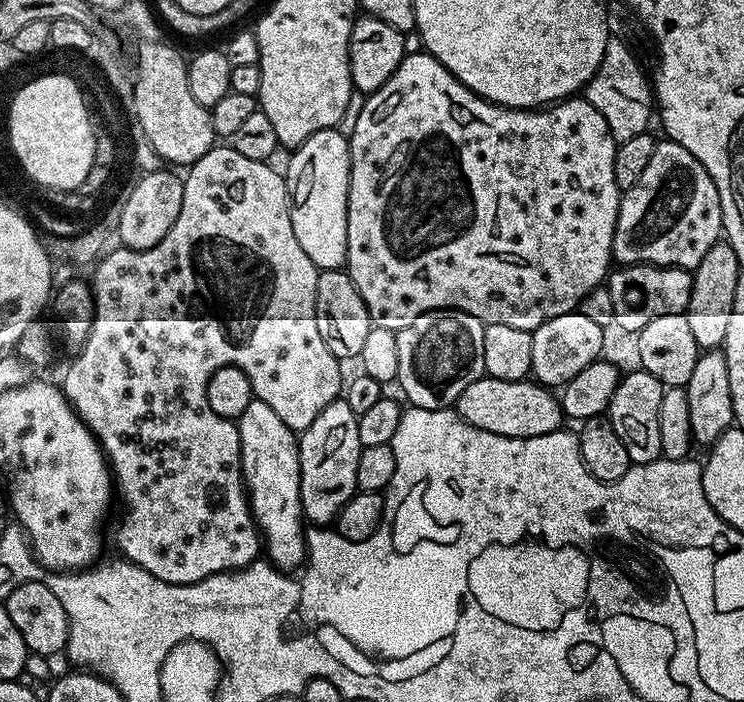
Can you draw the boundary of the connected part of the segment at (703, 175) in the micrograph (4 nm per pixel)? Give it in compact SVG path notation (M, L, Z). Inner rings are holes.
M661 139L642 178L621 195L612 258L617 265L655 264L657 268L694 270L721 239L724 219L710 174L682 146Z

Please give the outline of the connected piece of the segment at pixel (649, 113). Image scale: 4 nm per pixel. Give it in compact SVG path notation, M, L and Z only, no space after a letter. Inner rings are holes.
M609 38L606 42L606 54L602 58L602 62L598 66L598 70L594 74L594 78L590 78L586 89L586 99L590 102L590 106L594 106L594 110L598 110L598 114L602 114L602 118L606 118L606 126L608 132L618 142L626 138L634 138L634 134L642 134L649 131L650 125L654 120L654 92L650 87L650 80L644 77L644 72L640 69L640 64L636 61L636 56L616 38Z

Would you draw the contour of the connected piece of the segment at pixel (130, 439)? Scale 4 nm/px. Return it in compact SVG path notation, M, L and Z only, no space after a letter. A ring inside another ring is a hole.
M214 146L209 152L202 154L202 158L198 158L190 165L188 176L183 179L184 193L182 194L182 210L178 210L178 218L174 222L174 226L170 226L170 234L166 234L166 238L162 238L162 242L158 242L158 246L154 246L150 250L135 252L133 248L116 246L101 255L98 263L95 265L95 268L97 267L96 273L90 276L92 297L94 298L94 318L90 326L90 334L86 338L84 345L75 353L76 361L64 372L64 384L62 383L64 396L68 399L74 411L76 411L76 415L87 424L93 436L96 437L96 441L103 448L112 479L115 487L118 489L119 499L121 496L128 503L128 516L121 518L120 529L116 532L116 544L120 547L119 555L127 560L129 564L137 564L139 568L146 570L150 574L154 574L154 578L158 578L167 584L193 584L202 578L210 578L219 572L234 572L238 568L245 568L246 565L257 559L262 552L262 537L259 528L256 526L256 519L252 516L252 506L248 502L248 493L244 487L244 471L240 465L239 427L233 421L222 420L218 414L214 414L210 410L210 402L206 398L206 386L210 382L212 375L218 369L225 368L226 366L240 368L242 374L246 374L246 378L250 378L250 386L252 387L255 399L264 400L266 406L270 406L270 410L274 410L274 414L278 414L278 418L282 418L282 422L286 422L286 426L293 430L308 428L310 422L314 422L314 418L318 418L318 414L322 414L322 410L326 410L326 406L330 406L330 402L337 400L342 392L342 380L340 384L341 361L332 356L330 350L326 350L326 346L322 342L322 334L318 334L318 322L316 321L316 277L318 275L318 269L314 266L314 262L310 262L310 258L306 258L306 250L302 250L302 246L298 246L298 238L294 238L294 226L290 222L288 181L281 173L279 176L270 165L271 163L263 160L246 158L246 154L238 154L238 150L234 150L231 146L224 146L224 148Z

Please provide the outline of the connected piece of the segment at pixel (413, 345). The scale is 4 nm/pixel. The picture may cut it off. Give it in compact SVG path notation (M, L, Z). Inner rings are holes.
M437 308L434 312L423 312L410 326L400 329L396 333L398 342L398 374L396 380L404 391L403 399L411 407L438 410L452 408L456 400L470 386L470 382L481 379L485 375L482 362L482 338L484 337L484 323L474 318L468 312L457 312L454 308Z

